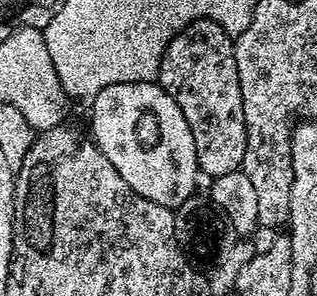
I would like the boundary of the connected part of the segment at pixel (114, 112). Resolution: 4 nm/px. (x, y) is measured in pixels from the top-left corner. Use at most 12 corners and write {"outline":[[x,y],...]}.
{"outline":[[157,81],[89,106],[92,140],[136,193],[195,197],[196,144]]}

